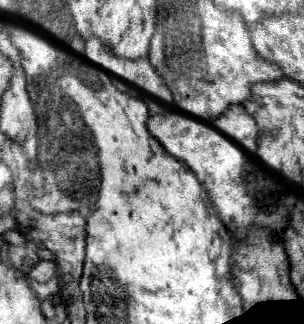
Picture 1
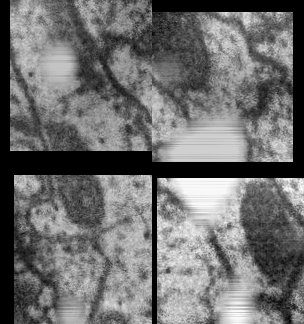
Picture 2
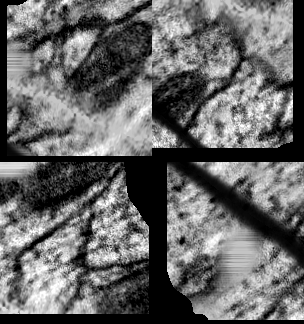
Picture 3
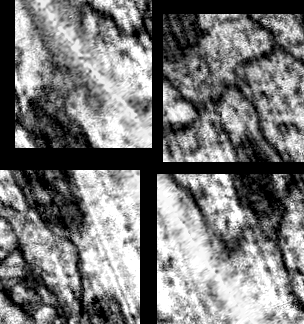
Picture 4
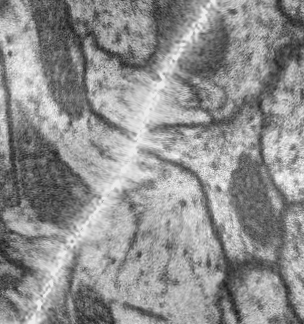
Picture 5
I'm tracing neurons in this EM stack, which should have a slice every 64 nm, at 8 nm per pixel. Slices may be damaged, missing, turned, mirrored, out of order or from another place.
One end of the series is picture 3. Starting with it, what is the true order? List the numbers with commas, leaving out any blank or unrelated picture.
3, 4, 1, 5, 2

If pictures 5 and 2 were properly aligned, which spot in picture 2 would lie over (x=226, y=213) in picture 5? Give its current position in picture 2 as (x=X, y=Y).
(x=234, y=242)

